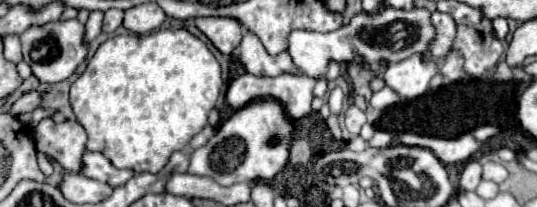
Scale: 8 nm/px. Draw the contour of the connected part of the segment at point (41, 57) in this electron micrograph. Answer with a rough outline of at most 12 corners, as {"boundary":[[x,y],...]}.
{"boundary":[[77,19],[29,27],[25,63],[41,83],[65,81],[87,55]]}

